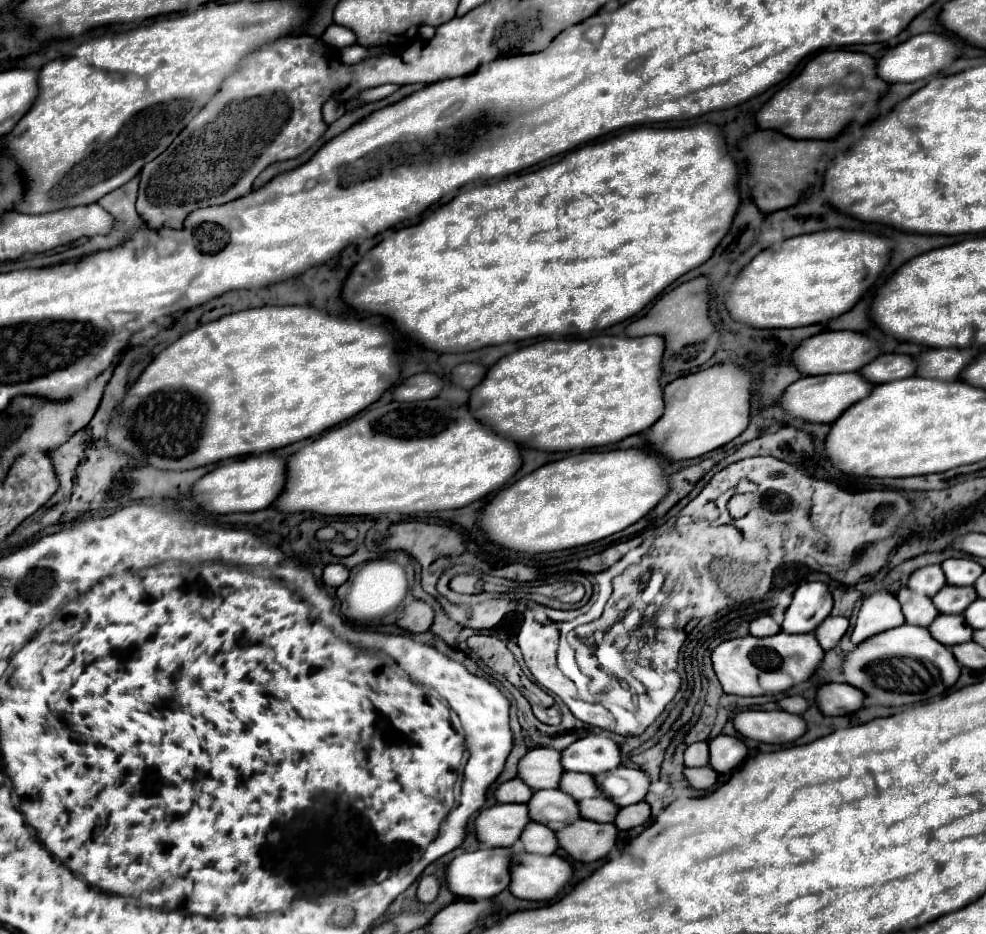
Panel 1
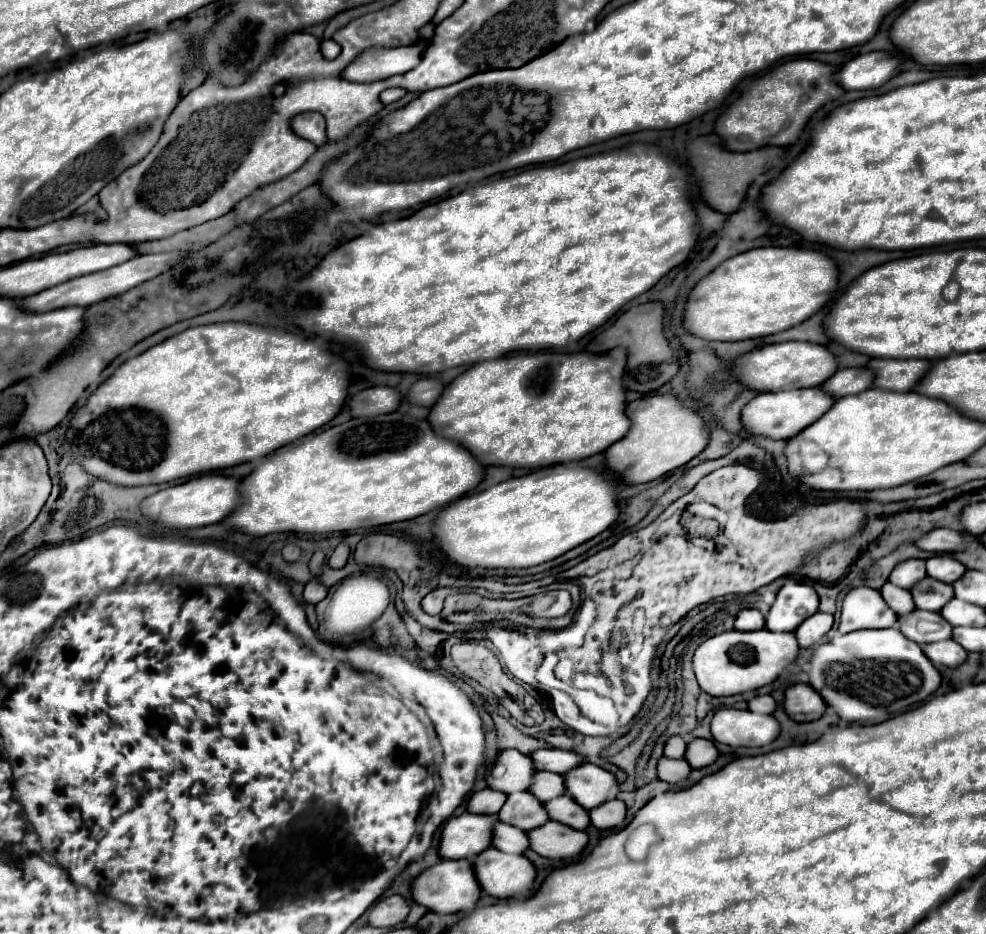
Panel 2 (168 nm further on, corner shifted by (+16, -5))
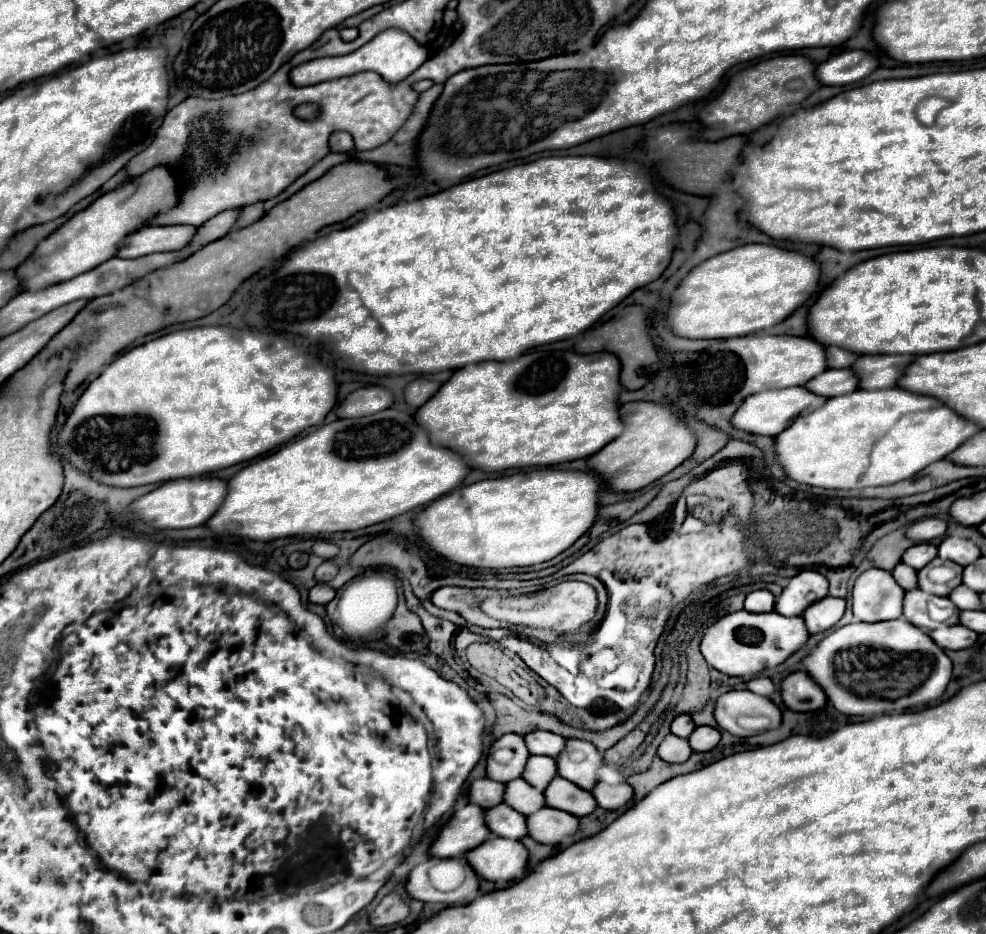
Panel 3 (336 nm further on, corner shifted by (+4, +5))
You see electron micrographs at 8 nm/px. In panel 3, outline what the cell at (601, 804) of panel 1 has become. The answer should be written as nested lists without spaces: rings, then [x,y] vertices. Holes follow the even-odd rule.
[[[556,776],[556,780],[548,784],[548,788],[544,790],[544,796],[546,796],[546,806],[564,810],[578,818],[590,816],[598,806],[590,792],[578,788],[570,780],[564,780],[562,776]]]

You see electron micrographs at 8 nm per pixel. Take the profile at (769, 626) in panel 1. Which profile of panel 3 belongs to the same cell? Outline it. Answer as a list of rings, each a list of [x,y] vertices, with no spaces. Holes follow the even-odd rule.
[[[756,590],[750,592],[744,600],[744,610],[762,614],[762,612],[772,612],[774,610],[774,596],[768,590]]]

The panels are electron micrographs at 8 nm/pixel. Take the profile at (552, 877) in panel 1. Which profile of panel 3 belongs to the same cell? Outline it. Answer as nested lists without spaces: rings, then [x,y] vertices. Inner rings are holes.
[[[498,836],[486,840],[474,852],[466,852],[466,856],[476,872],[480,872],[480,878],[498,884],[520,880],[528,866],[526,846],[518,840]]]

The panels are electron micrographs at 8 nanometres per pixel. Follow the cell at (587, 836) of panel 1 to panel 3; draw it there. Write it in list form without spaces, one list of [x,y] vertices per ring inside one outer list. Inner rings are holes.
[[[542,808],[526,818],[528,834],[540,844],[562,844],[572,840],[580,830],[580,820],[556,808]]]

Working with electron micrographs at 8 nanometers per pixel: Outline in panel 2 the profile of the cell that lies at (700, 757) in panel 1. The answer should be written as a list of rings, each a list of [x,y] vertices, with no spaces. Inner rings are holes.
[[[670,736],[666,740],[664,756],[668,756],[668,758],[684,758],[684,752],[686,752],[686,742],[682,740],[682,736]]]

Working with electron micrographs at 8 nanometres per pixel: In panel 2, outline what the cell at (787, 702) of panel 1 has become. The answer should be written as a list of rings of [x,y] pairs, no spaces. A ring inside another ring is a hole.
[[[754,696],[748,700],[748,710],[758,714],[772,714],[776,710],[776,702],[772,696]]]

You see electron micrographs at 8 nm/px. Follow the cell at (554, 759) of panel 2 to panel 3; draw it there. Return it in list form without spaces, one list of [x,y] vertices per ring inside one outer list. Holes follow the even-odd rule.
[[[544,730],[530,732],[528,736],[524,736],[524,740],[526,740],[530,754],[542,754],[542,756],[550,756],[550,758],[558,758],[566,746],[564,738],[560,738],[558,734],[552,734],[552,732],[544,732]]]

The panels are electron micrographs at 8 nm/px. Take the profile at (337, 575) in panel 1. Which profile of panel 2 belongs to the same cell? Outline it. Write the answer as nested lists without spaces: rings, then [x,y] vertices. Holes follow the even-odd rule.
[[[318,580],[308,582],[306,588],[304,588],[304,600],[306,600],[308,604],[318,604],[318,602],[322,602],[322,600],[326,598],[326,594],[328,594],[328,590],[326,590]]]

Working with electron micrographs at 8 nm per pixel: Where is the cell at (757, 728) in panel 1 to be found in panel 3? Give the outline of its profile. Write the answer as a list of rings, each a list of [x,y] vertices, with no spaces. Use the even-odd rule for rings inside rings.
[[[732,690],[722,694],[716,702],[714,718],[722,730],[740,738],[756,736],[782,724],[780,708],[750,690]]]

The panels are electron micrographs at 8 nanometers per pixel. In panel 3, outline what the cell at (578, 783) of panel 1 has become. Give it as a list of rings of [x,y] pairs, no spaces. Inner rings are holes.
[[[530,756],[528,758],[528,770],[524,770],[524,780],[528,780],[532,786],[544,790],[558,774],[556,760],[550,756]]]

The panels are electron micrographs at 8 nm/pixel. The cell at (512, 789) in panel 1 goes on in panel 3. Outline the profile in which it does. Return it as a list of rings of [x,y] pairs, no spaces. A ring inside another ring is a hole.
[[[490,778],[472,780],[468,798],[470,798],[470,802],[488,810],[488,808],[494,808],[496,804],[504,802],[504,790],[506,790],[506,784],[490,780]]]

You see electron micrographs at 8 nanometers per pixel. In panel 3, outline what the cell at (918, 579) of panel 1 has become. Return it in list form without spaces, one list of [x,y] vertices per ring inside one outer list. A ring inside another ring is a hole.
[[[926,542],[924,544],[914,544],[904,552],[902,562],[912,566],[914,570],[922,570],[928,562],[932,562],[936,558],[936,554],[938,554],[938,548],[934,544],[926,544]]]

